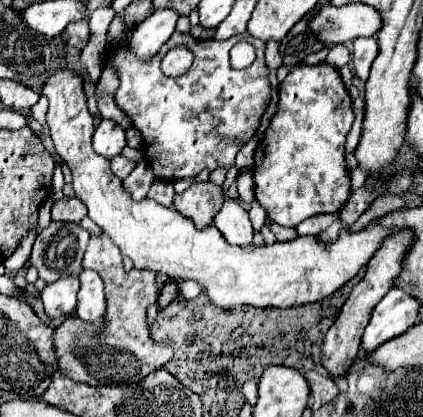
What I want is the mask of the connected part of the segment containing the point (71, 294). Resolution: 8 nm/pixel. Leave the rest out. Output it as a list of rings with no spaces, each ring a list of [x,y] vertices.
[[[63,277],[55,283],[49,283],[39,293],[39,297],[45,305],[45,313],[51,319],[73,313],[73,309],[77,305],[77,291],[79,291],[79,279],[77,277]]]

